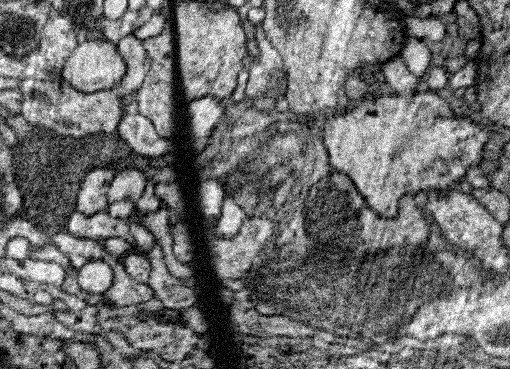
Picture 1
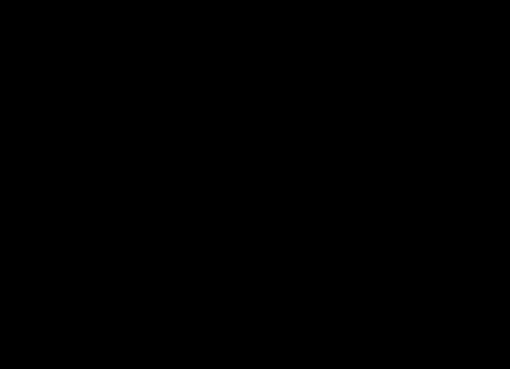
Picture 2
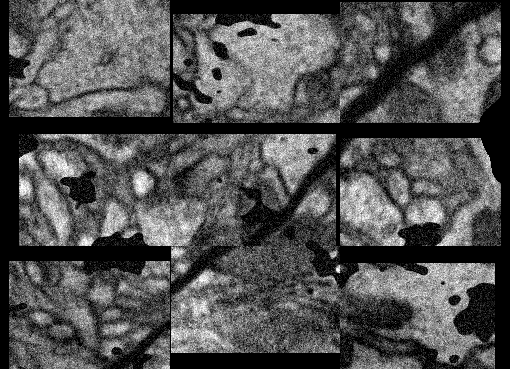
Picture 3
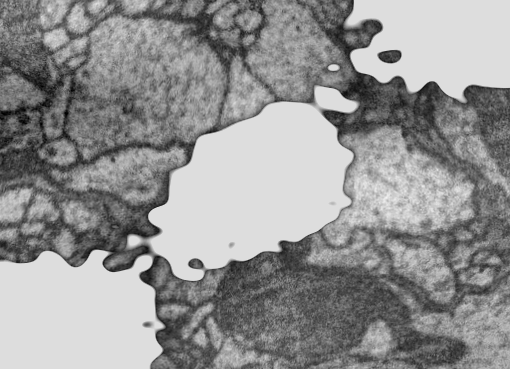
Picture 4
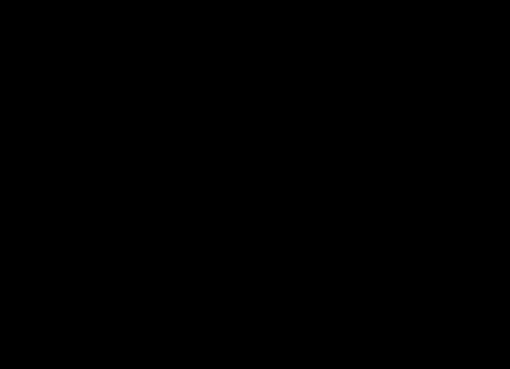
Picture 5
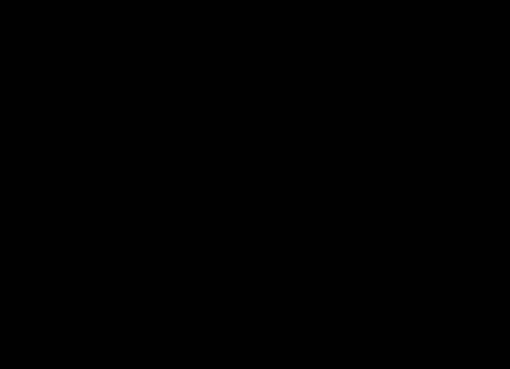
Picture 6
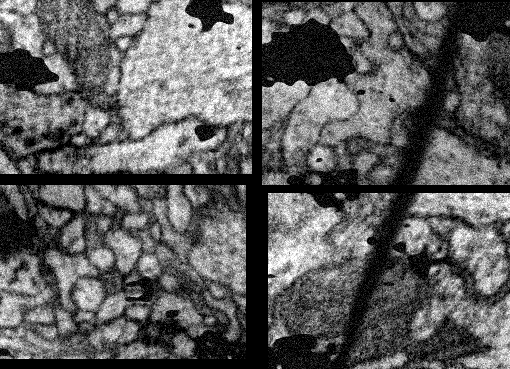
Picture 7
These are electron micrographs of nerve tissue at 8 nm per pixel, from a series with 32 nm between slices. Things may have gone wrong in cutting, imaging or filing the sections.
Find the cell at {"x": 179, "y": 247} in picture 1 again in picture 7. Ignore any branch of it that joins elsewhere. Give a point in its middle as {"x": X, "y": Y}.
{"x": 150, "y": 268}

